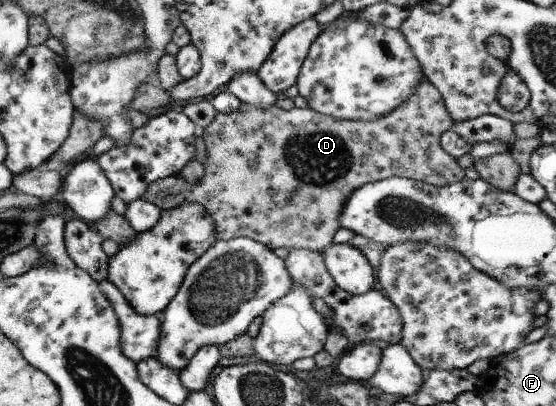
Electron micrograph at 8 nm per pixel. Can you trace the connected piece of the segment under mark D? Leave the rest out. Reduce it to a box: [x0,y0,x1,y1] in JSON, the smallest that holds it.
[142,78,465,252]

